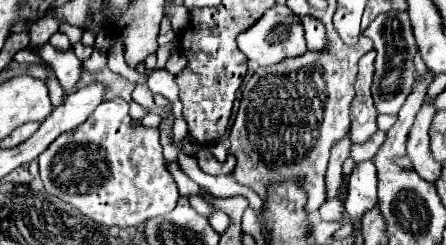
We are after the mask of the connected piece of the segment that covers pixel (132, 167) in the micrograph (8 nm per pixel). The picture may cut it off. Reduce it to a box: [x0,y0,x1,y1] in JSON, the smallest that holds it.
[39,98,179,226]

